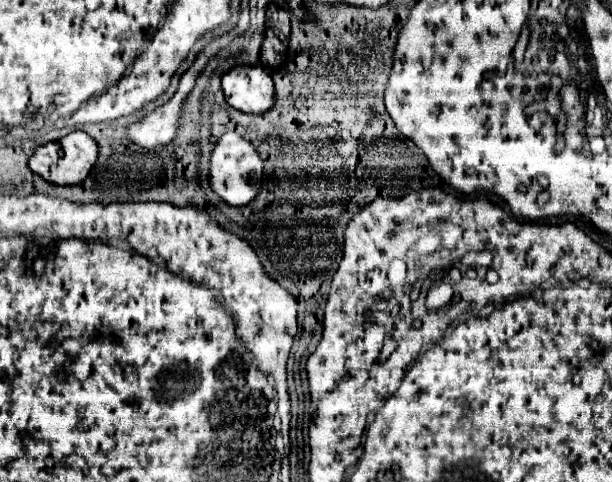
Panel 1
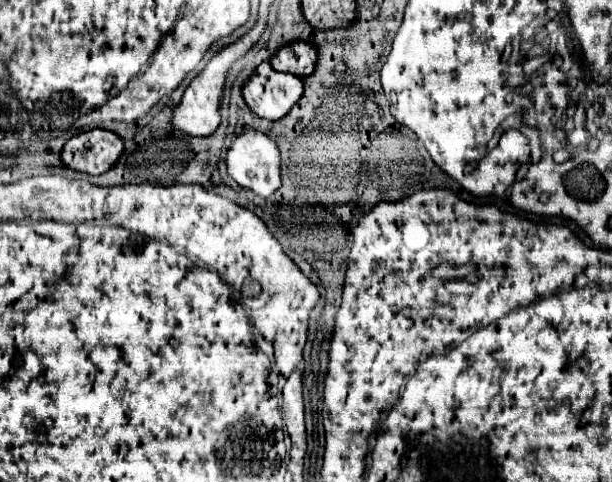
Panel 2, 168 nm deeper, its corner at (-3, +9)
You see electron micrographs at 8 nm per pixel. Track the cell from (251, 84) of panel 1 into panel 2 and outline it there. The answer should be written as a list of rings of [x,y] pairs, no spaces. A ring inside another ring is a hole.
[[[261,63],[243,87],[243,97],[253,113],[277,121],[303,97],[303,81],[295,75],[275,71],[269,63]]]

